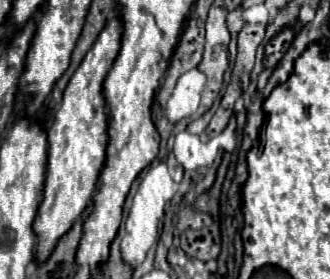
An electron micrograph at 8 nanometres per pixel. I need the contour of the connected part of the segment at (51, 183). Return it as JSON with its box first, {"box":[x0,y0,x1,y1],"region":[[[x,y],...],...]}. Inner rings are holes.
{"box":[33,16,123,262],"region":[[[113,16],[105,22],[101,34],[97,36],[91,50],[85,54],[83,62],[71,76],[61,106],[55,110],[51,128],[49,128],[49,160],[47,160],[47,178],[43,190],[43,202],[37,212],[37,220],[33,224],[39,242],[37,242],[37,258],[43,262],[55,248],[57,240],[73,226],[73,222],[81,216],[87,204],[93,198],[97,178],[105,164],[107,150],[107,126],[109,126],[109,108],[103,96],[103,80],[113,66],[113,60],[121,48],[123,22],[119,16]]]}

